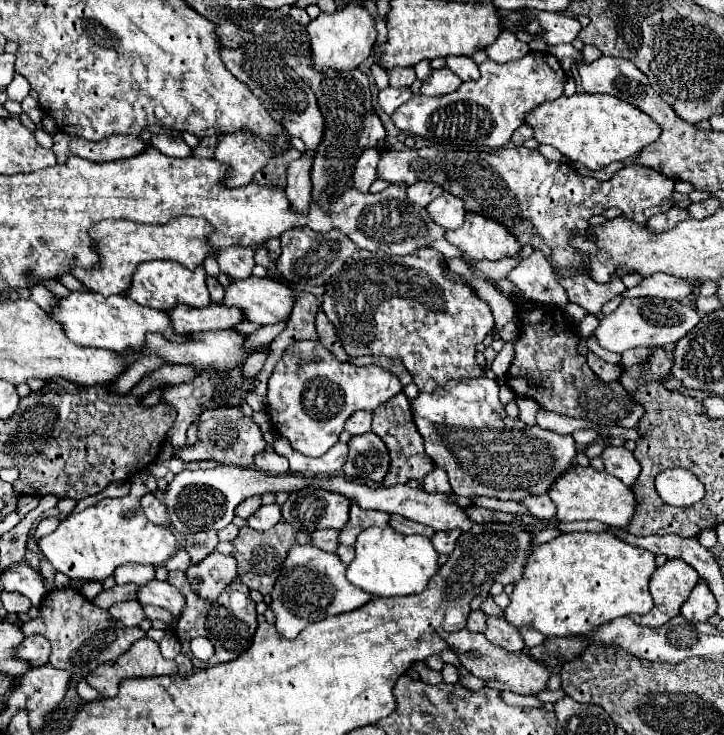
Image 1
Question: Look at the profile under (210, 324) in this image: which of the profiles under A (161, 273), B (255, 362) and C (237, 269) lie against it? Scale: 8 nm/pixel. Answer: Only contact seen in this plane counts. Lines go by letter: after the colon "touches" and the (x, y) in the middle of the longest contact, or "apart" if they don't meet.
A: touches (189, 306)
B: apart
C: apart

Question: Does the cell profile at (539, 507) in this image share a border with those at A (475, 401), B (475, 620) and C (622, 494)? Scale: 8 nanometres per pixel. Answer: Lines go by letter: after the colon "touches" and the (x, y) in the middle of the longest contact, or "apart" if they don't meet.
A: touches (534, 494)
B: apart
C: touches (555, 506)

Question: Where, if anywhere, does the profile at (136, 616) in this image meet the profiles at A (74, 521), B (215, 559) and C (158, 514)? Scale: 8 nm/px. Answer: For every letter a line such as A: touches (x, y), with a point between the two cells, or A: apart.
A: apart
B: apart
C: apart

